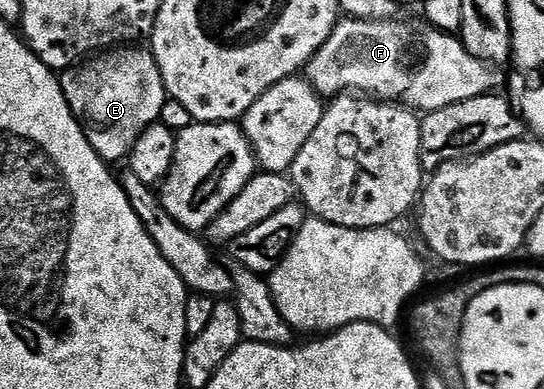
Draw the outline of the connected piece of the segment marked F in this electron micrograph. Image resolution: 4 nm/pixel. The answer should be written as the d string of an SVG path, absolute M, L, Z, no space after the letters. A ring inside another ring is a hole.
M341 17L330 40L309 60L306 81L328 100L359 92L386 102L401 102L417 112L474 100L497 89L499 69L470 56L457 35L400 21Z

